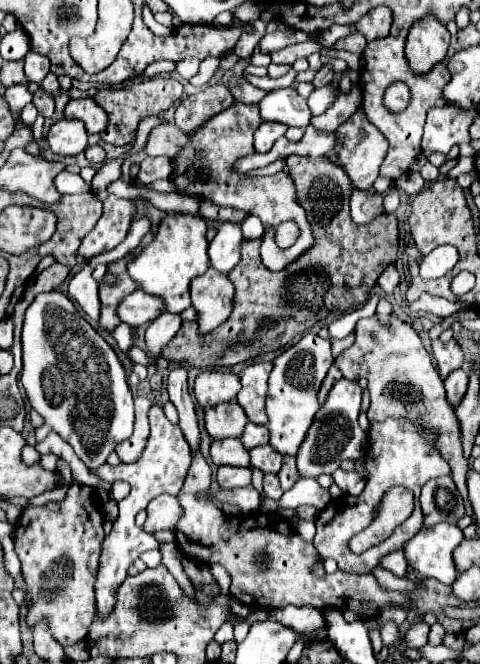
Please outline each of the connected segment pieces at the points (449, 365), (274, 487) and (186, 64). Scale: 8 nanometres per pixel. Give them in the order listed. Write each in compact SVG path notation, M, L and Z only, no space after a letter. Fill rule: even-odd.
M450 339L450 341L444 343L444 345L440 343L440 347L442 347L442 349L432 347L432 355L434 355L436 363L438 363L438 371L440 371L442 379L446 379L446 375L448 375L450 371L458 369L458 367L464 363L464 353L462 353L462 349L460 349L460 345L458 345L456 339Z
M264 475L264 493L272 499L280 499L282 487L278 481L278 475Z
M188 57L188 59L184 59L184 61L180 61L180 63L178 63L176 71L180 73L180 77L182 77L182 79L190 79L190 77L194 77L194 75L196 75L198 65L200 65L200 61L196 61L194 57Z

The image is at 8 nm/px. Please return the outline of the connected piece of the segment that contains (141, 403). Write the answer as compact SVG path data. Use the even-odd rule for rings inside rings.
M146 397L134 399L134 409L136 409L134 433L116 447L116 453L124 463L138 461L144 451L144 445L148 441L148 409L150 407L152 407L152 403Z

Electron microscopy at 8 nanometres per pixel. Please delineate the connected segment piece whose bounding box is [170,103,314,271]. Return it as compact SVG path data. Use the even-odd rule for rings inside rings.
M234 103L232 107L224 109L224 113L208 119L196 133L188 133L188 143L172 157L172 177L170 181L174 183L176 191L192 197L202 197L208 199L216 205L224 207L240 207L246 213L256 215L264 229L262 235L262 261L268 269L280 271L284 269L292 259L296 259L300 253L304 253L312 245L312 231L306 221L304 209L300 209L300 203L296 201L296 189L288 173L276 173L272 177L248 177L244 173L236 171L236 161L244 155L252 155L252 135L256 127L260 125L260 109L258 105L246 105L246 103ZM284 221L294 221L300 227L300 237L296 243L288 249L280 249L276 245L276 227Z

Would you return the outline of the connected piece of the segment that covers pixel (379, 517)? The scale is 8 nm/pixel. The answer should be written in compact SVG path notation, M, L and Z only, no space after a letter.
M388 489L384 493L380 505L376 507L376 517L372 519L372 525L368 529L360 531L350 539L350 549L354 553L364 553L366 549L382 543L400 523L404 523L414 509L414 495L404 489Z

